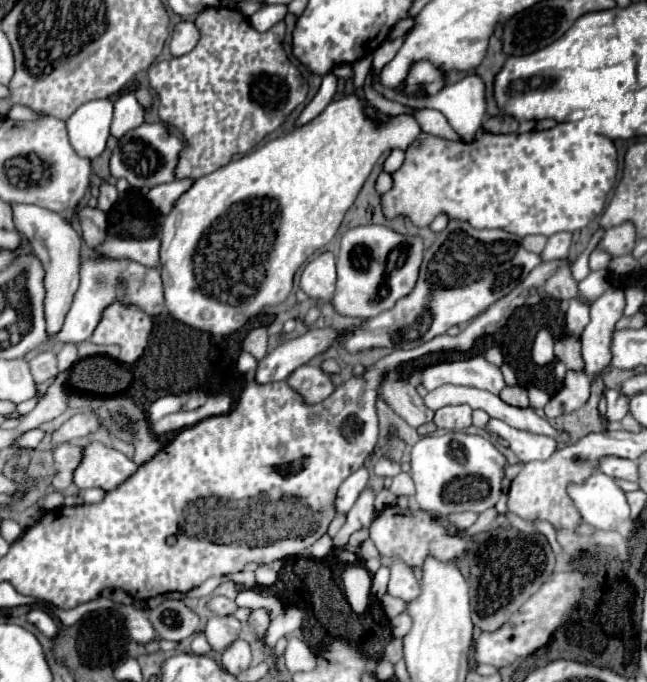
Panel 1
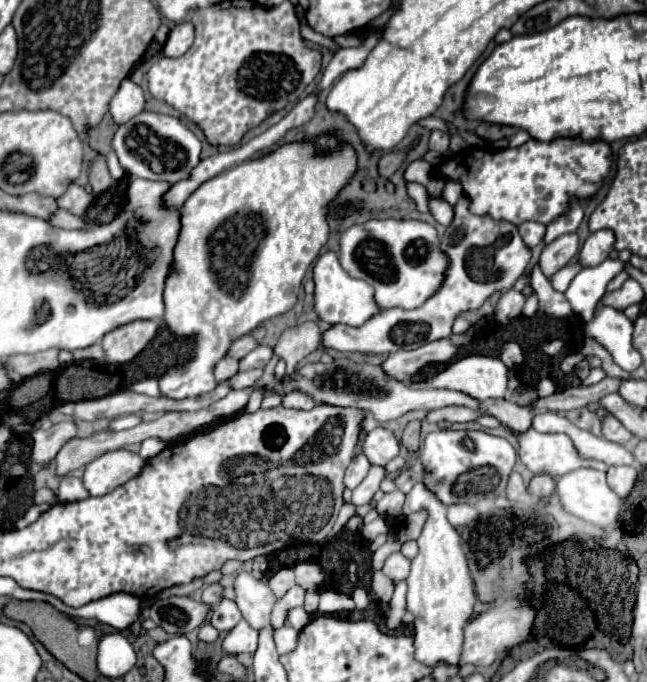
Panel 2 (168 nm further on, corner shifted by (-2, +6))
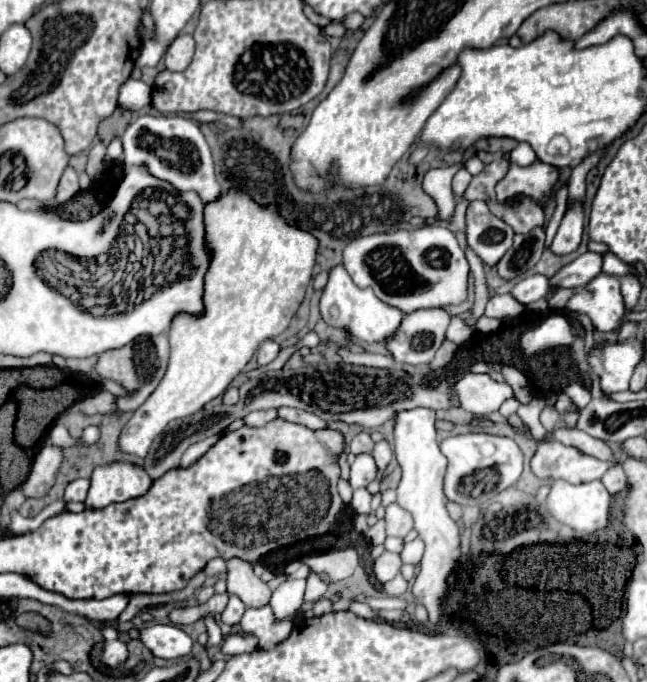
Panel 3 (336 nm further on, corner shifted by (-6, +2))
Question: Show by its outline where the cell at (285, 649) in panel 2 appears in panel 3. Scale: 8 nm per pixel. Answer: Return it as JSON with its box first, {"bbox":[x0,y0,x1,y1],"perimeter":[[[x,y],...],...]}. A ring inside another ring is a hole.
{"bbox":[241,606,293,648],"perimeter":[[[271,606],[261,608],[247,608],[241,618],[241,628],[245,634],[253,634],[259,638],[259,648],[273,648],[279,644],[279,640],[285,640],[291,634],[293,622],[291,620],[277,620],[275,616],[263,616],[261,614],[273,614]]]}

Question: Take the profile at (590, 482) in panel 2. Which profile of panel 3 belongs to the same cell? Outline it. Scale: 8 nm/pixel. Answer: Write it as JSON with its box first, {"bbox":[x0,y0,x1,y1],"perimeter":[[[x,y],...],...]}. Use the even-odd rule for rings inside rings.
{"bbox":[545,480,611,532],"perimeter":[[[553,480],[545,506],[547,512],[559,520],[561,524],[567,524],[575,530],[581,532],[597,532],[601,528],[607,526],[609,522],[609,504],[611,504],[611,494],[605,490],[605,486],[601,484],[601,480],[593,480],[587,484],[569,484],[565,480]]]}

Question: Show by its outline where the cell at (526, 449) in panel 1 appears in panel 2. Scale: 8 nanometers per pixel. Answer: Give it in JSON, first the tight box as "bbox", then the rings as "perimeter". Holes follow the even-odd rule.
{"bbox":[513,428,607,476],"perimeter":[[[535,428],[513,434],[519,442],[519,458],[533,474],[549,472],[551,476],[563,476],[581,466],[591,466],[599,470],[607,468],[603,462],[579,458],[575,446],[565,434],[541,434],[535,432]]]}

